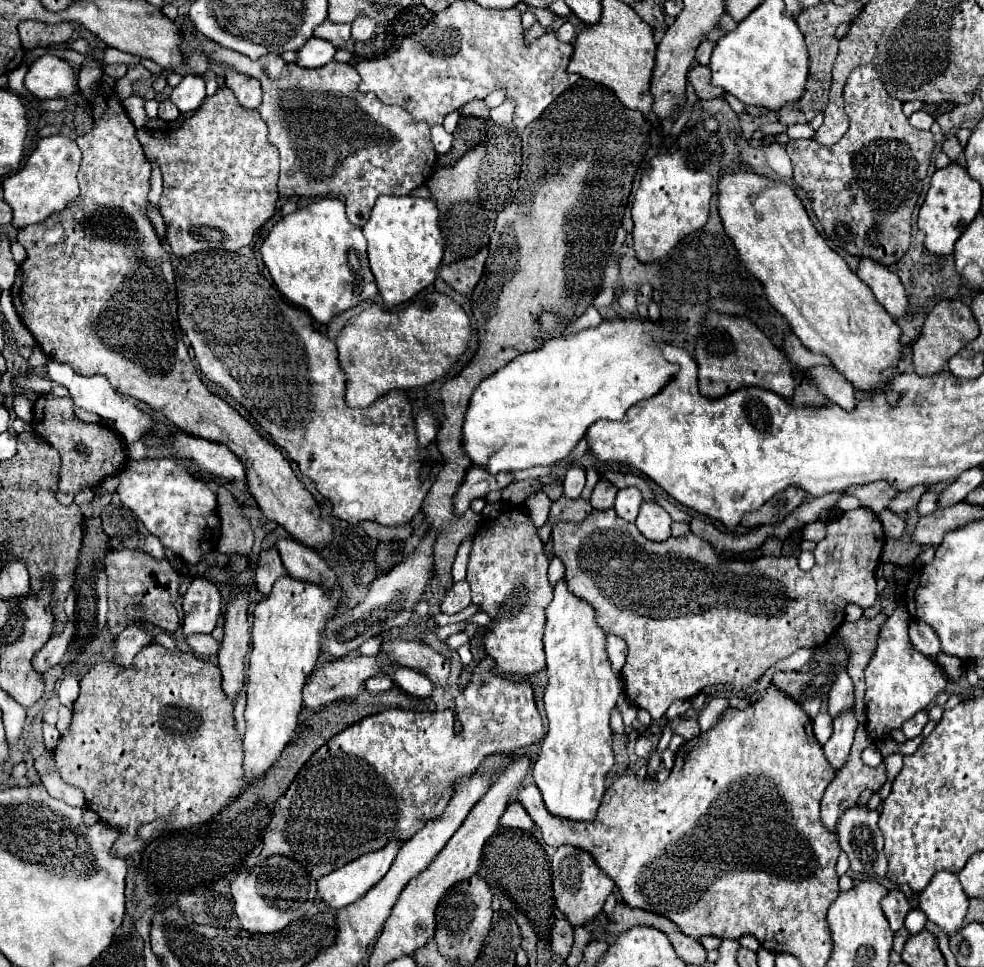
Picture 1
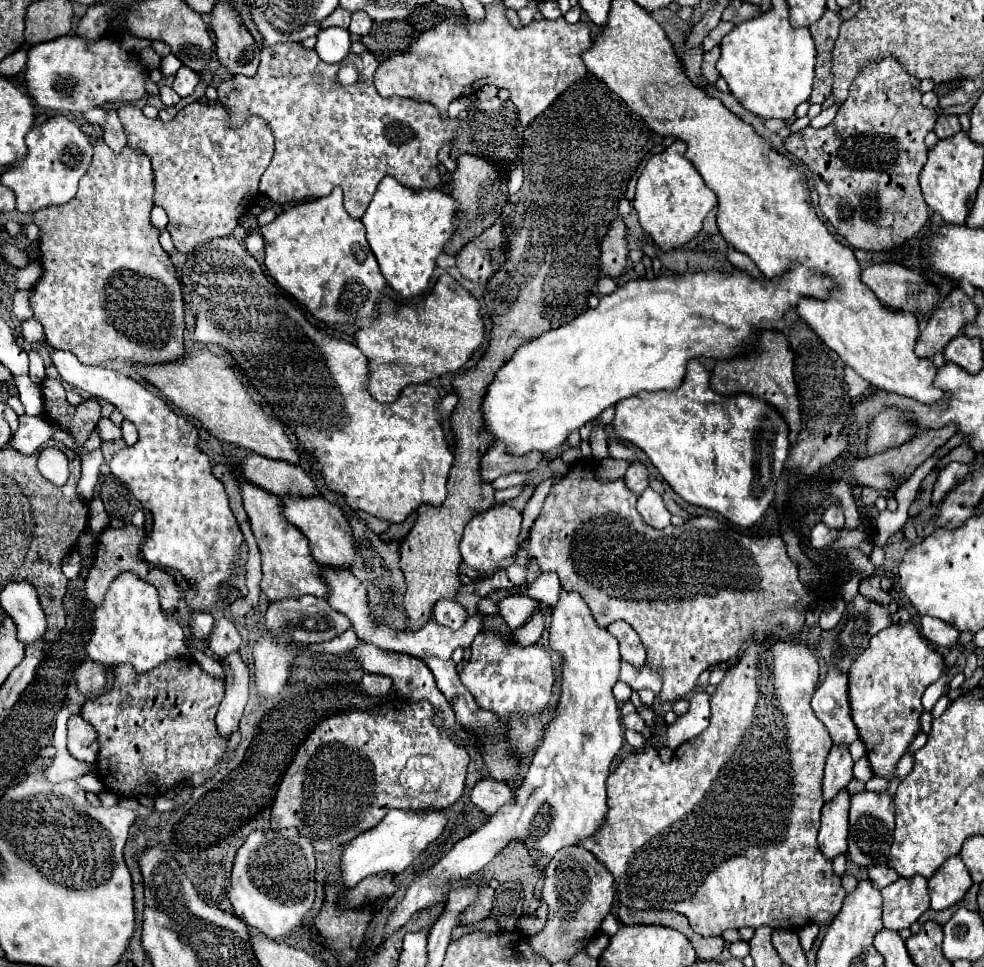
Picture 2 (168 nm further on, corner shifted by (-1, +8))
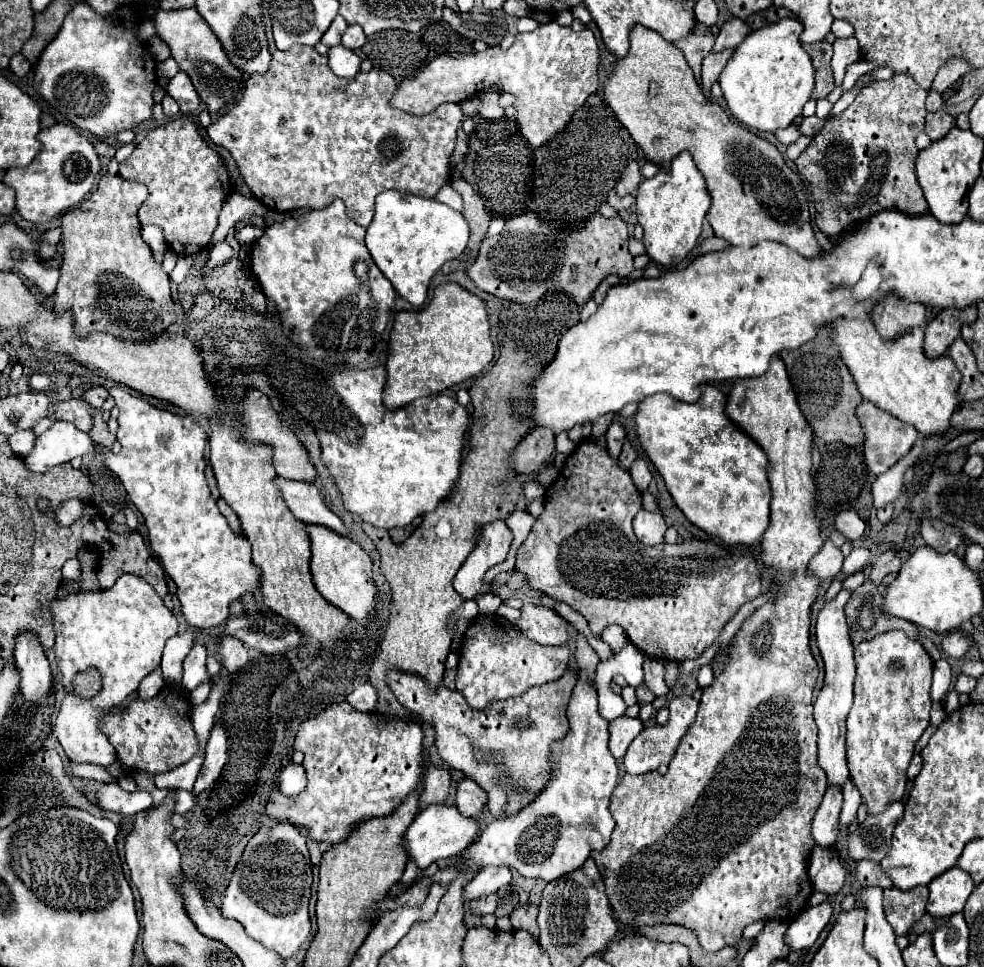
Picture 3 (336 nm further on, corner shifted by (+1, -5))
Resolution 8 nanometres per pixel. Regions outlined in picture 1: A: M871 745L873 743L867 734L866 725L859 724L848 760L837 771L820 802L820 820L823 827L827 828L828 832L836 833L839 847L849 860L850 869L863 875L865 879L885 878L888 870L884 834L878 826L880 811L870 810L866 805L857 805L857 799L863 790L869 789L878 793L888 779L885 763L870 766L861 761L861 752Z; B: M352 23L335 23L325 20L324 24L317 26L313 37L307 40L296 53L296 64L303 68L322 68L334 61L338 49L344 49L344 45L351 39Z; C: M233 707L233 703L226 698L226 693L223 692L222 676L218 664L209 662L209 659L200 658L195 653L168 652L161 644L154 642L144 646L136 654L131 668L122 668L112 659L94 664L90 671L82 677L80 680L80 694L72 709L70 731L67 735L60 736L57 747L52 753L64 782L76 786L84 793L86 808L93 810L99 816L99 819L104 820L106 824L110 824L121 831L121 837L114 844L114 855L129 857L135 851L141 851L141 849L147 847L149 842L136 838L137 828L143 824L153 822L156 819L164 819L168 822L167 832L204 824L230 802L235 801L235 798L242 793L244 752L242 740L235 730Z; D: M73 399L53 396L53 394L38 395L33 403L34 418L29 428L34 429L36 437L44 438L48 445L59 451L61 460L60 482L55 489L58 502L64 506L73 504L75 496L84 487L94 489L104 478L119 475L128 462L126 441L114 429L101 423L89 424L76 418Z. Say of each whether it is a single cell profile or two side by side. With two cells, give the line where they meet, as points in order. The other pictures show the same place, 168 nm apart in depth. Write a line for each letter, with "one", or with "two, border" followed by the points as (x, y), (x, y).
A: two, border (856, 805), (849, 807), (839, 817), (836, 823), (836, 833)
B: two, border (313, 37), (328, 39), (337, 49)
C: one
D: one

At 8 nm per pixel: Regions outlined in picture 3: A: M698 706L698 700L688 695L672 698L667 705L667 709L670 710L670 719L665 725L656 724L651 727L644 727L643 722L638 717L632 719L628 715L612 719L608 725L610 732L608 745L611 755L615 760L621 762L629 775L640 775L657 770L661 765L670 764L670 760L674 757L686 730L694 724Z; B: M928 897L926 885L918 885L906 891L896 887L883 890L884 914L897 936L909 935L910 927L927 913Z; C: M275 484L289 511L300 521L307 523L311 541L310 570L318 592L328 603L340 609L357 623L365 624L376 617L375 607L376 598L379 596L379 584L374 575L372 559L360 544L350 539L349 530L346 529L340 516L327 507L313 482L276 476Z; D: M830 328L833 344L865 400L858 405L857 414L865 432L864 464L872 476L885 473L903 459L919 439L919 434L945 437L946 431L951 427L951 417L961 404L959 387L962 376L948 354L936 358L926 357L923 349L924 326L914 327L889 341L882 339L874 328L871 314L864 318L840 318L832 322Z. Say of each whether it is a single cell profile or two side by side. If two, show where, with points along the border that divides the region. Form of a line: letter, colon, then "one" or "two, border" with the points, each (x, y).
A: two, border (645, 728), (631, 741), (621, 761)
B: one
C: two, border (307, 525), (321, 524), (349, 538)
D: two, border (865, 401), (873, 402), (880, 408), (910, 424), (919, 433)

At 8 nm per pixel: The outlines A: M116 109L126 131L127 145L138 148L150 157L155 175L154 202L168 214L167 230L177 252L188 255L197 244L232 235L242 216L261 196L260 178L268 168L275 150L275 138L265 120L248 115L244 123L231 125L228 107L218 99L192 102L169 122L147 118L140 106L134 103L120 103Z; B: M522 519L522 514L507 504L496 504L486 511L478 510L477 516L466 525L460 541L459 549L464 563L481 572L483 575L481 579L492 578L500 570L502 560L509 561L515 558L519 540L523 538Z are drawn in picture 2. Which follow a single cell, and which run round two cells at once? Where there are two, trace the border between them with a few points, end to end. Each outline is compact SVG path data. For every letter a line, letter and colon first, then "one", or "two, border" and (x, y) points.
A: one
B: one

